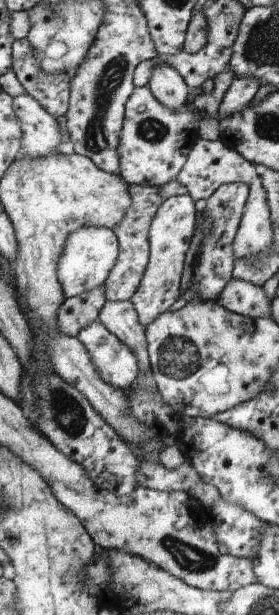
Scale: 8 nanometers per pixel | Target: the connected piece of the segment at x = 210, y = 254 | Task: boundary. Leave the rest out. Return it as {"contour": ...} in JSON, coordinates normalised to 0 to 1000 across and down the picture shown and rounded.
{"contour":[[[885,298],[796,299],[767,306],[749,322],[720,330],[735,351],[756,354],[767,369],[756,380],[724,393],[710,429],[692,439],[692,455],[677,470],[692,470],[695,478],[713,480],[724,488],[778,489],[810,462],[835,452],[839,389],[878,345],[892,311]]]}

